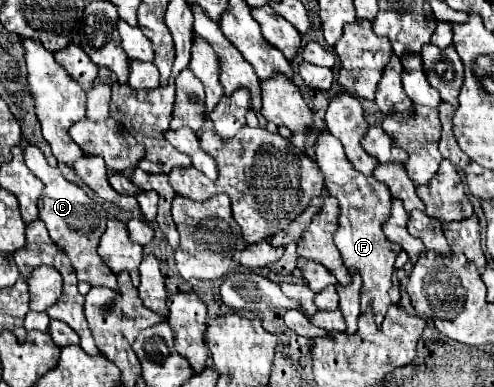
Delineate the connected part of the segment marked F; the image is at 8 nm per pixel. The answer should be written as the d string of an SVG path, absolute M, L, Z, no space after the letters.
M320 131L316 135L316 161L324 173L324 185L332 197L340 201L340 219L338 219L338 231L336 231L336 247L342 253L344 265L362 277L362 291L360 291L360 309L370 309L374 313L376 325L384 319L384 313L392 305L388 291L392 287L392 273L394 273L394 259L400 253L400 245L388 241L384 237L382 225L388 221L392 195L388 191L388 185L382 181L376 181L374 177L368 177L352 167L348 161L344 147L340 141L328 131Z

